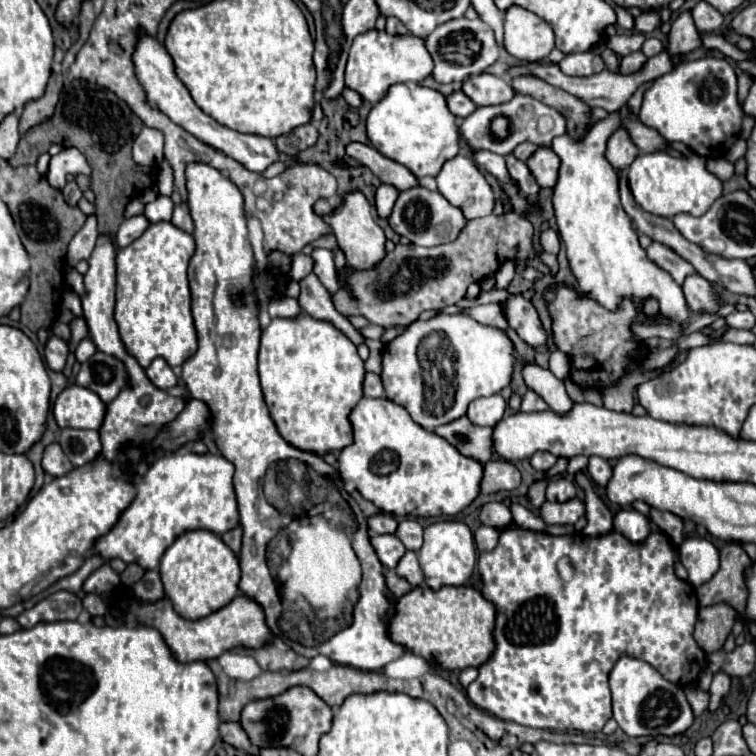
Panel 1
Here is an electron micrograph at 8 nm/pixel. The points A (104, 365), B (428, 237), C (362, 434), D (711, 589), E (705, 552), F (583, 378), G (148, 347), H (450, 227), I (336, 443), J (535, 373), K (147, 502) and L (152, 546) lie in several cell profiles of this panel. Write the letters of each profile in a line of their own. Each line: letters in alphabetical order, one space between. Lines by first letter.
A
B H
C
D
E
F
G
I
J
K L

